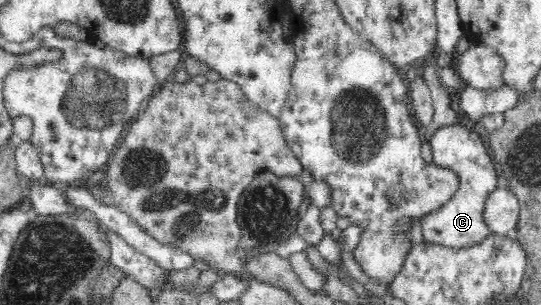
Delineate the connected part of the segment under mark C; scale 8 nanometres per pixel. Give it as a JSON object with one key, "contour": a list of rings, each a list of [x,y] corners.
{"contour":[[[460,124],[438,128],[429,144],[432,150],[432,164],[448,169],[458,176],[458,189],[448,203],[422,219],[424,241],[454,250],[470,249],[474,245],[480,245],[484,239],[494,235],[490,232],[488,223],[484,222],[486,199],[497,188],[498,179],[492,159],[488,155],[488,148],[476,131],[470,127],[460,126]]]}

